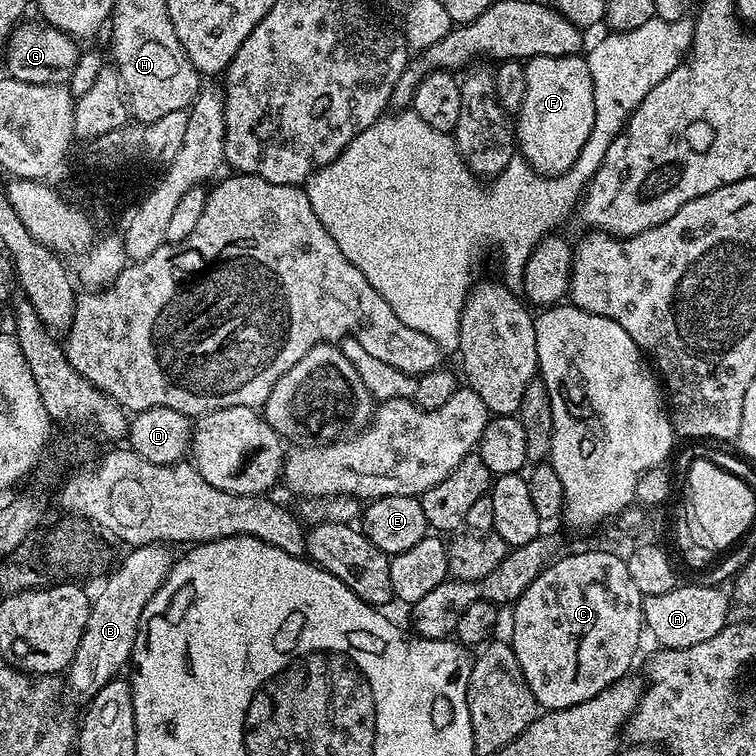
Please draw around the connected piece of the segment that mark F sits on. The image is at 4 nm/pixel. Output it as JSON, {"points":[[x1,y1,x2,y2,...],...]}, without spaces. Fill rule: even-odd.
{"points":[[583,55,574,56,533,56,524,64,526,92,522,106,514,116,514,140,519,155,537,174,554,177,568,172,570,166,582,152,590,130,594,128,594,86,590,78,587,59]]}

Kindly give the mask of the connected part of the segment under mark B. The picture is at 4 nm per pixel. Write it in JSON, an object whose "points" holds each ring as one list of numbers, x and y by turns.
{"points":[[144,544,140,548,132,548,129,556,113,570,108,576,108,581,100,588,100,593,92,600,90,618,86,618,86,630,82,630,82,642,78,642,78,650,74,650,72,663,66,669,66,688,76,696,90,698,106,686,106,682,117,679,120,672,125,671,126,665,132,659,134,642,140,629,142,610,146,610,146,602,162,586,162,582,168,577,168,571,174,563,173,549,167,544]]}

